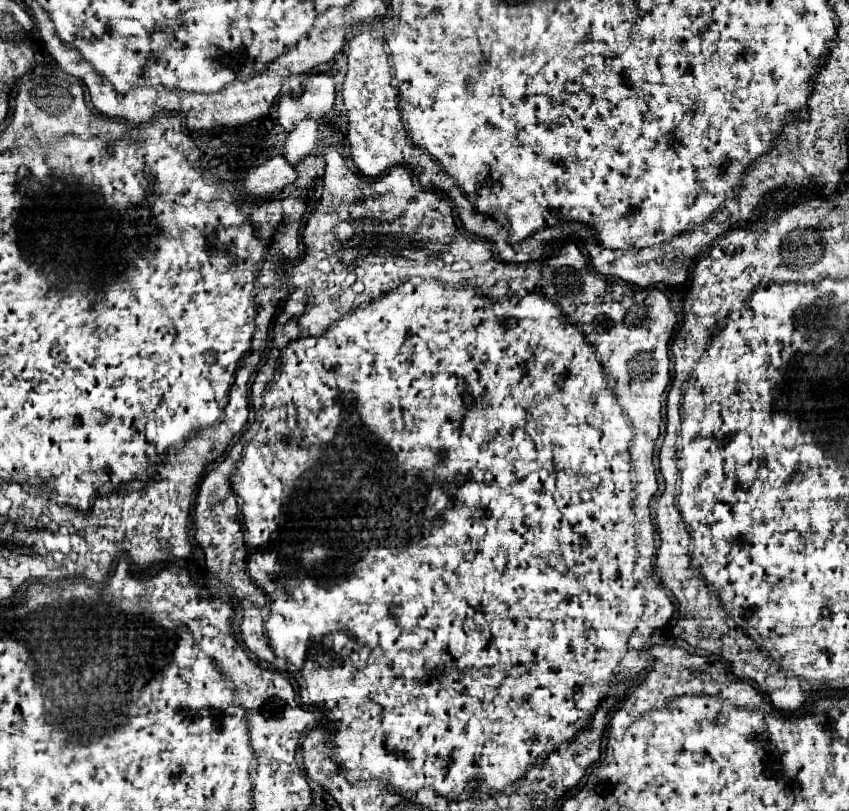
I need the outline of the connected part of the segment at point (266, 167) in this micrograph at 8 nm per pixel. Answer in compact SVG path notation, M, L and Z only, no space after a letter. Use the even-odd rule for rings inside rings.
M272 157L264 165L258 165L246 175L246 191L250 195L276 195L282 187L294 183L296 171L284 157Z

